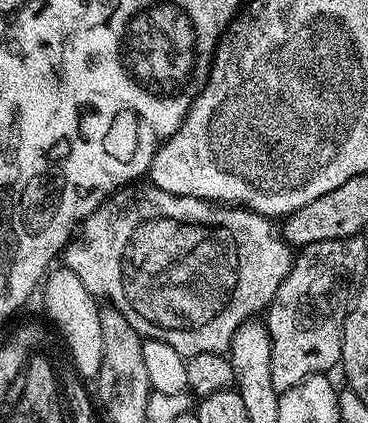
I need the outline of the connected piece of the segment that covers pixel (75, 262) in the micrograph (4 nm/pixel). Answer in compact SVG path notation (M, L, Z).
M132 182L125 188L120 188L112 196L102 200L82 222L76 231L70 244L66 245L61 252L61 260L66 268L73 270L81 282L90 290L92 296L106 302L110 307L116 308L121 314L125 314L125 322L137 330L137 334L146 340L160 340L173 346L177 354L184 358L197 354L226 353L231 347L233 338L239 333L240 328L248 320L258 317L271 303L271 299L277 294L277 286L285 282L293 263L293 249L283 239L280 229L275 228L268 217L260 212L253 212L250 208L232 206L230 204L214 204L212 200L198 200L192 196L181 194L169 194L150 182Z

